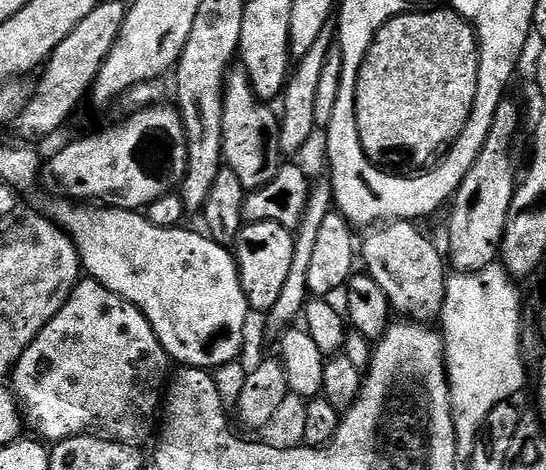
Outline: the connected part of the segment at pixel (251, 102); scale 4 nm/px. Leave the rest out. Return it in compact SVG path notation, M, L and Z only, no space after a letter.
M245 72L228 74L223 107L223 161L227 168L235 171L246 191L261 189L271 183L283 164L279 117L269 109L272 108L255 95Z

